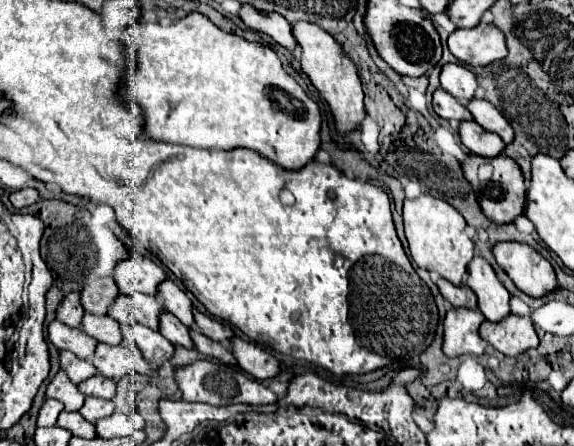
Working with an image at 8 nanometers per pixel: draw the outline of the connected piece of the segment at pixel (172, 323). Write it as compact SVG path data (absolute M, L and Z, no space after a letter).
M164 312L162 314L162 324L160 324L160 334L166 336L174 346L184 346L184 348L196 348L192 338L190 338L190 330L178 322L178 318L174 318L172 314Z

